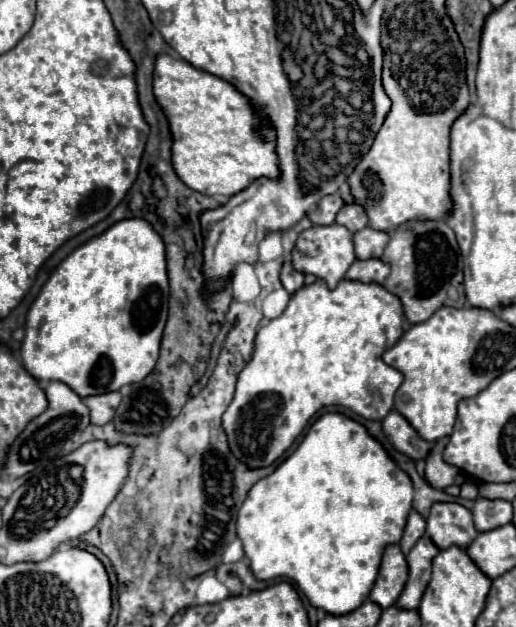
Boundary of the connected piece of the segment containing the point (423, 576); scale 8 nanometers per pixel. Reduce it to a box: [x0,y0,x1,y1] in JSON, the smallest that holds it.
[397,538,439,608]

